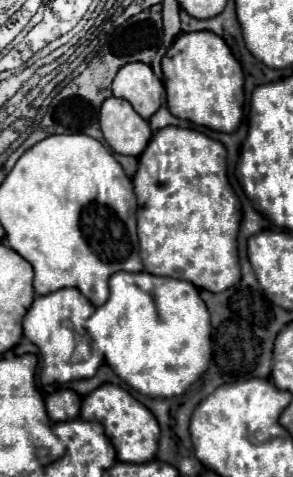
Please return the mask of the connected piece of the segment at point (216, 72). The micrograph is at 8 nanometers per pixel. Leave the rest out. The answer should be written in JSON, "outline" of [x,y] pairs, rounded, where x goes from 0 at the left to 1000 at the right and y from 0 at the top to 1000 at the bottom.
{"outline":[[[710,63],[614,71],[553,122],[553,151],[573,231],[601,247],[744,277],[799,277],[812,268],[833,222],[833,155],[751,75]]]}

